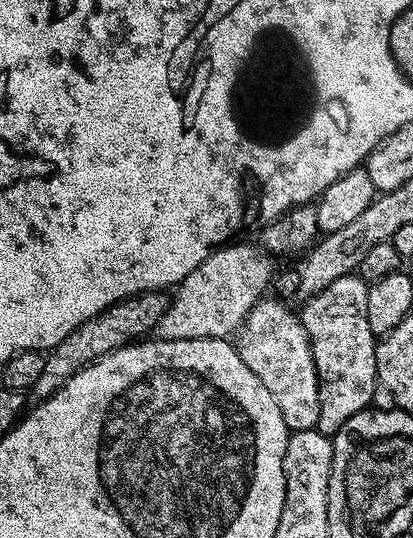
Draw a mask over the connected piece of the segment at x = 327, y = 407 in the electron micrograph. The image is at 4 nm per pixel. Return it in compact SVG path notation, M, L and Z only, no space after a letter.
M344 275L299 307L317 370L319 421L316 430L330 437L337 435L355 413L366 410L375 397L379 339L371 333L371 324L367 321L368 292L369 284L360 275Z

